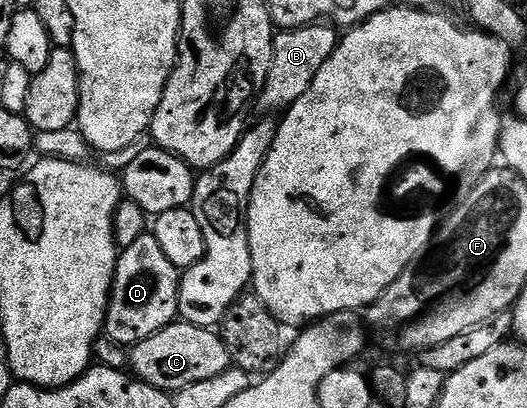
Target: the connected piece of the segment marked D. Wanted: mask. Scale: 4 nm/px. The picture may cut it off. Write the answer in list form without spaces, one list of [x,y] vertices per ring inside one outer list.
[[[145,233],[134,241],[134,245],[123,248],[116,260],[116,272],[112,277],[112,292],[108,298],[108,312],[104,317],[105,336],[109,335],[116,343],[135,345],[148,339],[163,327],[169,327],[177,318],[180,309],[180,276],[181,272],[162,253],[158,241],[150,233]]]

